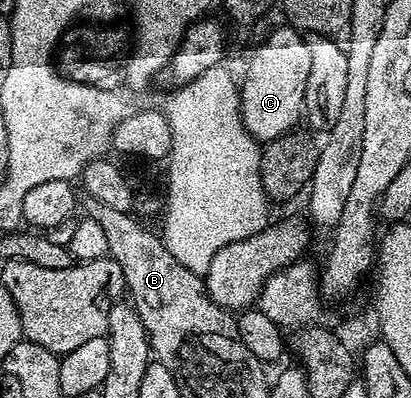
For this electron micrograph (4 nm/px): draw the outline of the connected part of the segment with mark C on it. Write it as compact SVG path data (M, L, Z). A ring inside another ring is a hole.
M282 25L251 55L247 76L241 79L239 87L239 112L243 124L260 144L279 139L286 131L294 131L300 126L305 115L305 93L309 81L309 45L306 38L290 25Z

